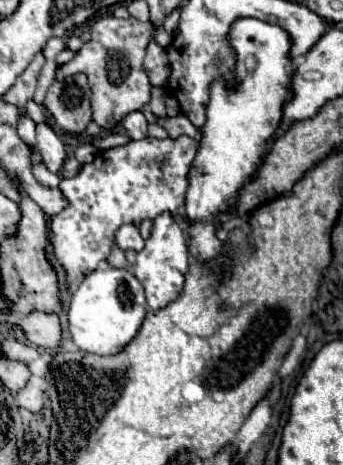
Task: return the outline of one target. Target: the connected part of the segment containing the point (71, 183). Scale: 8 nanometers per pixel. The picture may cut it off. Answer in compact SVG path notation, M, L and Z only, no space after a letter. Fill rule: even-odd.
M181 136L177 140L171 140L171 138L133 140L125 146L105 150L107 154L97 154L93 162L81 168L79 176L71 180L65 180L65 178L61 180L59 188L65 194L69 206L51 218L51 232L53 232L55 256L67 270L67 278L71 284L75 284L75 280L79 280L83 274L97 270L107 260L109 250L115 246L115 230L121 224L129 224L129 222L139 224L145 218L153 220L163 210L169 210L177 220L187 222L183 204L185 204L185 192L189 184L187 174L197 154L197 146L199 146L199 138L189 138L189 136Z

